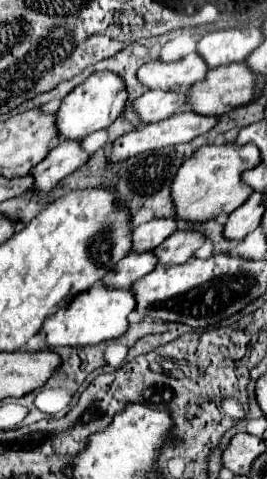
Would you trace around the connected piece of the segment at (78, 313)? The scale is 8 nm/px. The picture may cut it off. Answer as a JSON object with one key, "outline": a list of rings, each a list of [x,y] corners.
{"outline":[[[93,285],[89,291],[77,295],[71,303],[61,307],[57,313],[49,315],[39,335],[47,347],[85,347],[97,345],[109,339],[117,339],[127,331],[127,315],[135,309],[135,299],[129,289],[107,289]]]}

